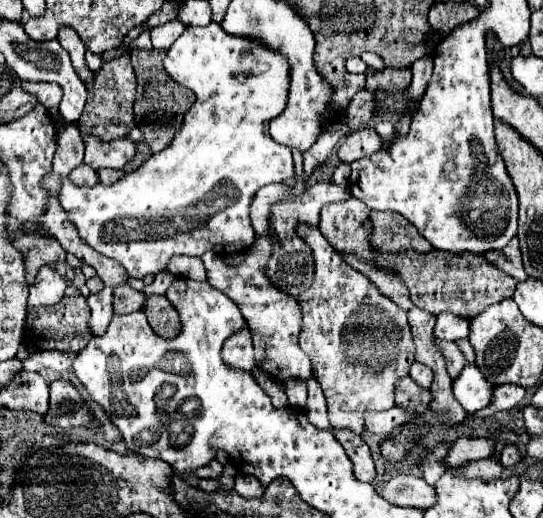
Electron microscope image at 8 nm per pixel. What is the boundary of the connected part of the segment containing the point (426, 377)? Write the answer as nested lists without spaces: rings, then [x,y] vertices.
[[[413,363],[409,375],[411,375],[411,379],[413,379],[419,387],[429,389],[431,383],[433,383],[433,371],[431,371],[427,365],[423,365],[423,363]]]

